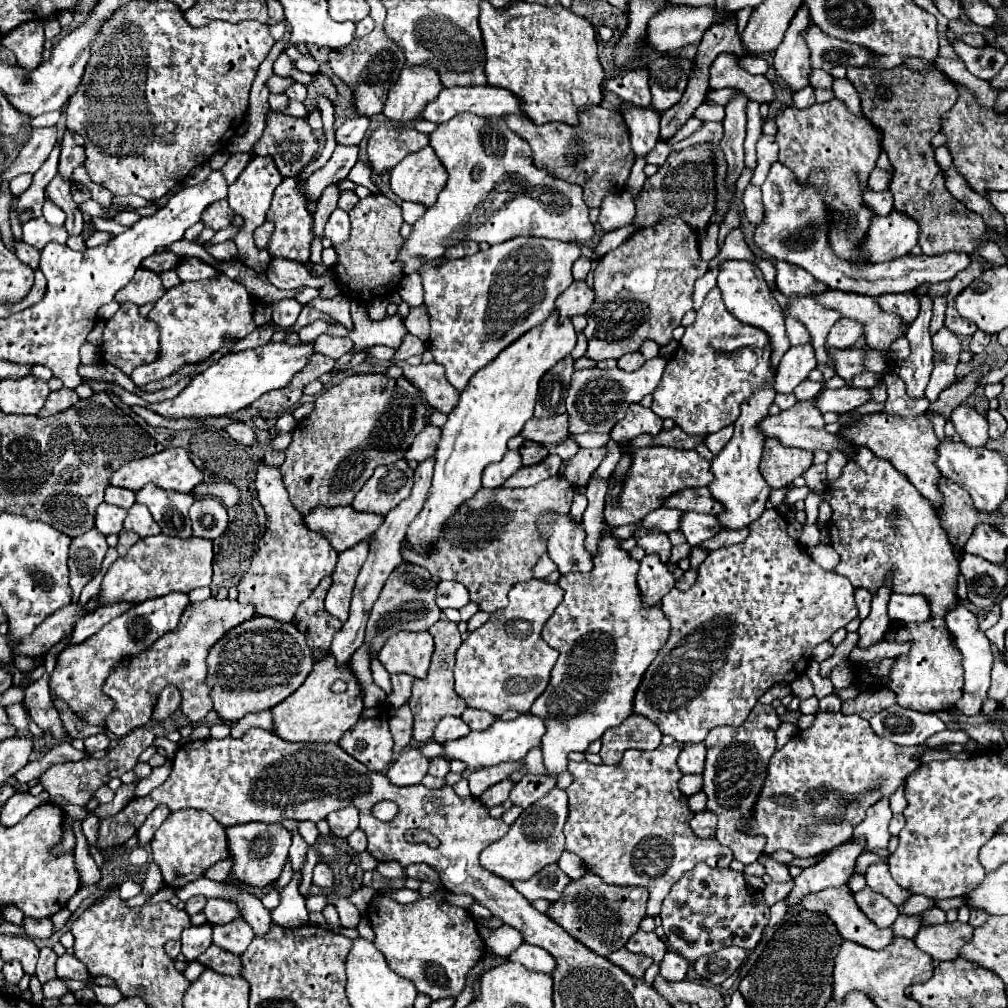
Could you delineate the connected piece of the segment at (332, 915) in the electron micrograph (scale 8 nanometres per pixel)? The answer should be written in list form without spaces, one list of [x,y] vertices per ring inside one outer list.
[[[328,905],[322,913],[324,913],[324,917],[326,917],[328,929],[334,931],[334,933],[340,933],[340,931],[342,931],[342,925],[340,925],[340,919],[338,919],[338,913],[336,913],[336,907],[334,907],[334,905]]]

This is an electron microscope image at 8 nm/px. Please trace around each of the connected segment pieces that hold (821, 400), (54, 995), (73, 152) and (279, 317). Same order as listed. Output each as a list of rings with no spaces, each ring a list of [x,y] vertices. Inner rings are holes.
[[[844,385],[842,389],[824,389],[820,393],[820,397],[816,399],[816,407],[826,413],[826,411],[834,411],[838,415],[848,413],[852,409],[858,409],[860,405],[868,403],[872,399],[868,389],[856,389],[850,385]]]
[[[60,979],[50,981],[50,985],[42,985],[42,989],[44,989],[44,997],[46,999],[60,999],[62,995],[70,993],[68,985],[64,981],[60,981]]]
[[[64,131],[64,139],[62,139],[62,149],[60,149],[60,165],[58,165],[58,173],[64,179],[70,179],[72,171],[76,167],[80,167],[84,163],[86,155],[84,155],[84,147],[74,143],[74,133],[72,131]]]
[[[280,299],[272,303],[272,321],[280,327],[292,327],[302,311],[302,305],[296,299]]]

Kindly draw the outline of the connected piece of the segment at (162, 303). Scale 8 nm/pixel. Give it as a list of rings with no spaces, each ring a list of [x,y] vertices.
[[[222,275],[222,281],[182,283],[168,289],[148,315],[160,327],[160,359],[154,361],[154,365],[140,365],[134,369],[130,379],[142,387],[150,381],[168,377],[176,367],[182,367],[184,363],[198,363],[208,359],[224,345],[224,335],[244,339],[256,329],[252,311],[254,303],[248,291],[240,283],[230,281],[226,275]]]

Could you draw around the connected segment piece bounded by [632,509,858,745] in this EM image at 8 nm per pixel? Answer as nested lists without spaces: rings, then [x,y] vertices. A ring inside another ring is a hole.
[[[764,511],[750,525],[746,541],[708,553],[698,567],[698,579],[688,591],[672,589],[662,599],[662,611],[672,629],[666,645],[646,669],[636,695],[634,715],[644,715],[658,725],[662,735],[672,735],[678,743],[702,743],[710,729],[718,725],[742,725],[752,707],[772,685],[792,683],[808,665],[812,649],[828,641],[838,629],[856,619],[854,587],[846,577],[818,567],[802,545],[788,537],[788,521],[778,511]]]

